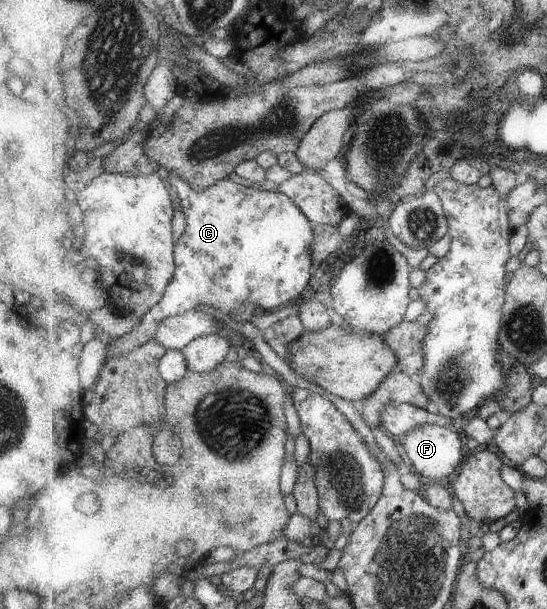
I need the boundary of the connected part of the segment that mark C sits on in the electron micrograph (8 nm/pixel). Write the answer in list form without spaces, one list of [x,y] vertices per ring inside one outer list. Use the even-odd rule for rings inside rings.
[[[170,171],[166,181],[180,200],[180,209],[185,220],[184,232],[174,245],[176,271],[160,303],[150,309],[150,313],[142,319],[134,331],[114,339],[109,347],[108,357],[132,352],[152,341],[153,335],[169,316],[184,315],[200,303],[217,308],[223,314],[236,311],[239,306],[244,308],[245,301],[256,306],[255,314],[274,312],[291,303],[299,302],[302,299],[302,291],[305,293],[310,279],[313,278],[315,267],[311,246],[315,239],[314,227],[288,195],[277,190],[244,187],[230,179],[218,181],[213,187],[208,187],[204,191],[194,190],[186,181]]]

